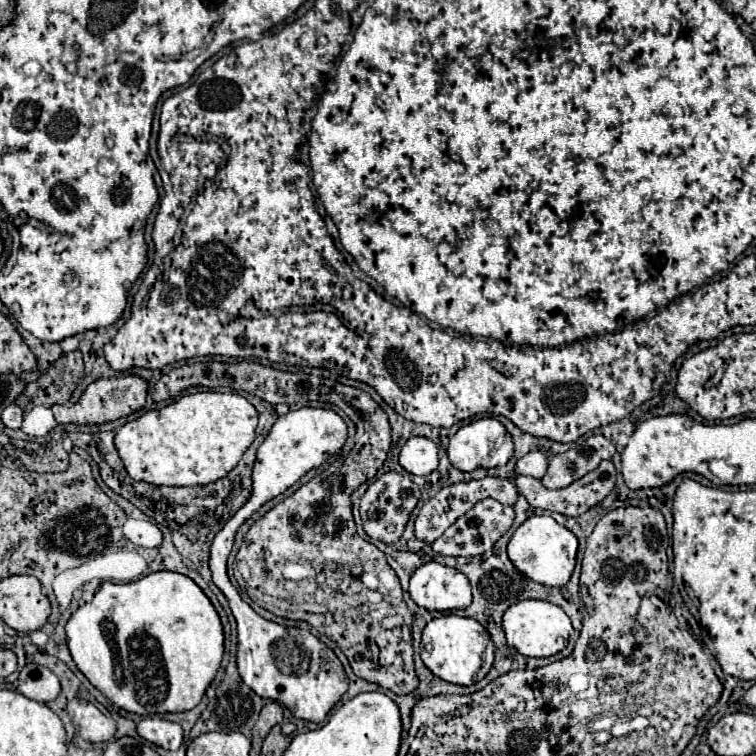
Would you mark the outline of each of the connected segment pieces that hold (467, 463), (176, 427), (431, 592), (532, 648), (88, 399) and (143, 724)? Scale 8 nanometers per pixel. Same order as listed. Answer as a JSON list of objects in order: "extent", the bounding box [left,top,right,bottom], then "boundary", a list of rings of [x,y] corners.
[{"extent":[447,417,513,471],"boundary":[[[493,417],[471,421],[469,425],[463,425],[449,441],[447,447],[449,461],[459,471],[475,471],[475,469],[493,469],[505,465],[513,455],[513,441],[507,429]]]},{"extent":[115,393,257,487],"boundary":[[[195,393],[185,395],[163,409],[147,411],[139,419],[127,421],[115,435],[115,447],[121,461],[125,463],[125,471],[135,481],[145,481],[157,487],[209,485],[223,479],[239,463],[255,439],[255,427],[257,411],[245,397],[235,393]]]},{"extent":[409,561,471,611],"boundary":[[[431,561],[411,575],[409,595],[427,611],[453,611],[471,603],[471,585],[461,571]]]},{"extent":[503,599,573,657],"boundary":[[[525,599],[511,605],[503,615],[503,629],[507,635],[507,645],[515,647],[525,657],[551,657],[565,649],[573,627],[567,613],[549,601]]]},{"extent":[51,375,147,425],"boundary":[[[121,375],[121,377],[109,377],[109,379],[97,379],[83,391],[81,399],[73,405],[53,405],[51,411],[61,425],[101,425],[109,423],[121,417],[129,417],[131,413],[145,407],[147,401],[147,383],[135,375]]]},{"extent":[137,715,183,751],"boundary":[[[157,715],[143,717],[137,723],[137,733],[143,739],[147,739],[149,743],[153,743],[157,747],[163,747],[167,751],[177,751],[181,747],[181,741],[183,741],[181,725],[173,723],[173,721],[167,721],[167,719],[161,719]]]}]

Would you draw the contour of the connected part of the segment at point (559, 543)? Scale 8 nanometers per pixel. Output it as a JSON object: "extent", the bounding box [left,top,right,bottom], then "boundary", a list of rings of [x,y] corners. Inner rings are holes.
{"extent":[507,515,577,587],"boundary":[[[531,515],[515,529],[507,545],[507,553],[511,563],[529,579],[547,587],[561,587],[569,583],[575,569],[577,537],[567,527],[559,525],[551,515]]]}

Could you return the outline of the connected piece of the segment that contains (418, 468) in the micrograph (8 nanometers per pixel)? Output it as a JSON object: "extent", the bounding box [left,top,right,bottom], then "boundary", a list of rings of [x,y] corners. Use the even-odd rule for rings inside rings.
{"extent":[399,437,439,477],"boundary":[[[411,437],[399,453],[399,463],[407,473],[427,477],[437,469],[439,463],[437,445],[427,437]]]}

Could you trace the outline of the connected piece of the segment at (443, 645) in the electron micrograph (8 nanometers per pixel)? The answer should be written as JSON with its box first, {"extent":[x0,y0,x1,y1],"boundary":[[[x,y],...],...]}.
{"extent":[421,615,495,685],"boundary":[[[443,615],[429,621],[421,635],[421,659],[425,667],[447,683],[473,685],[475,681],[481,681],[493,665],[493,653],[495,645],[487,629],[479,621],[469,617]]]}

